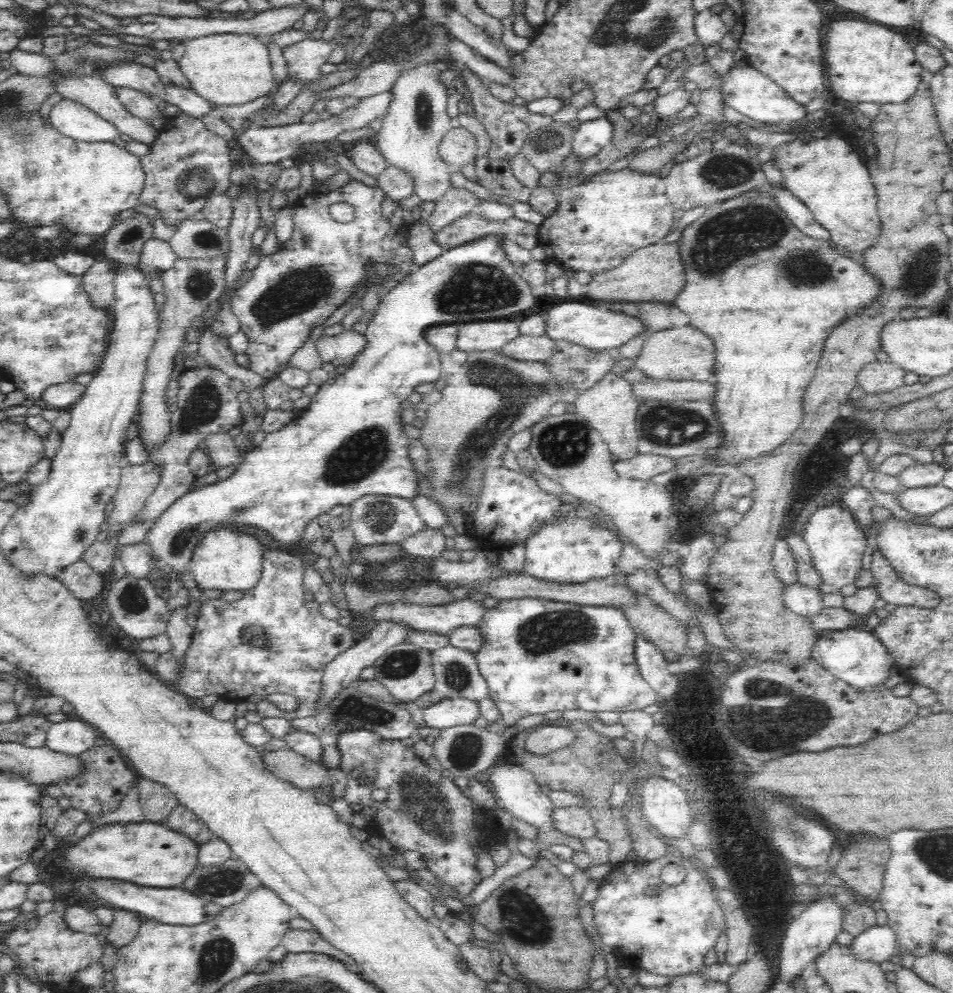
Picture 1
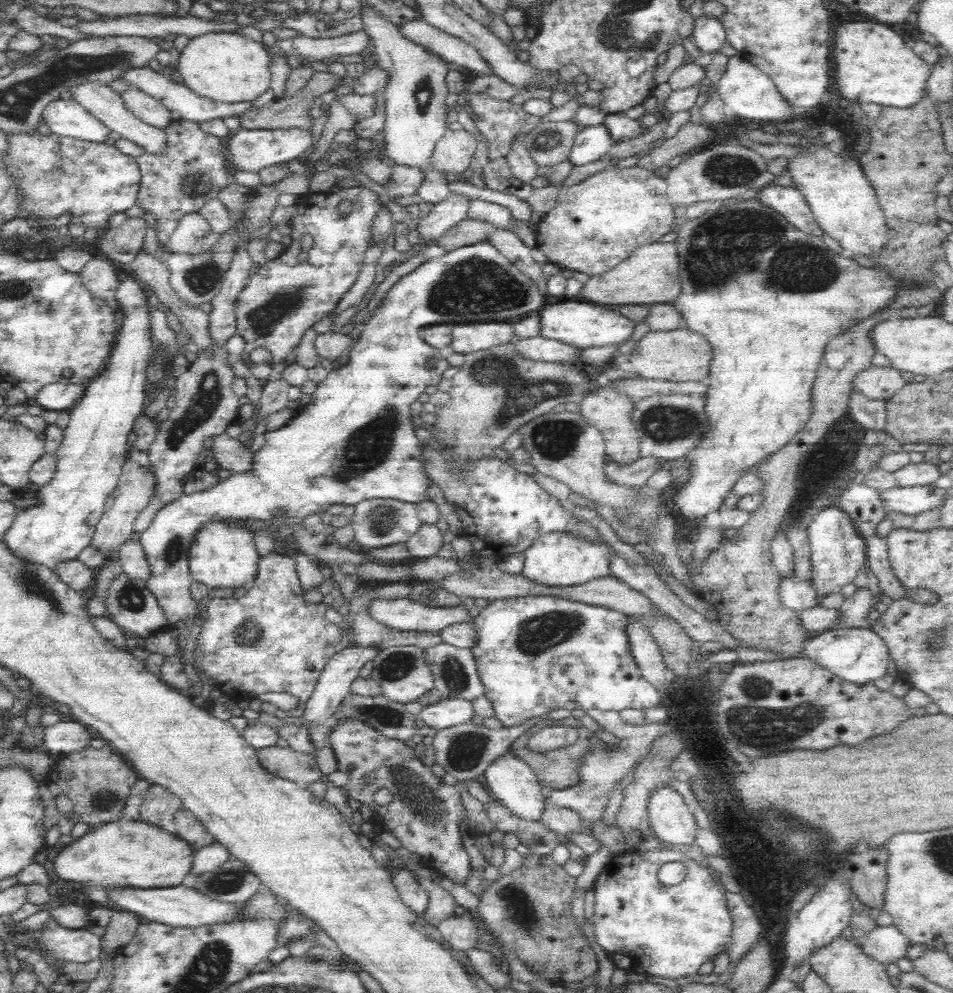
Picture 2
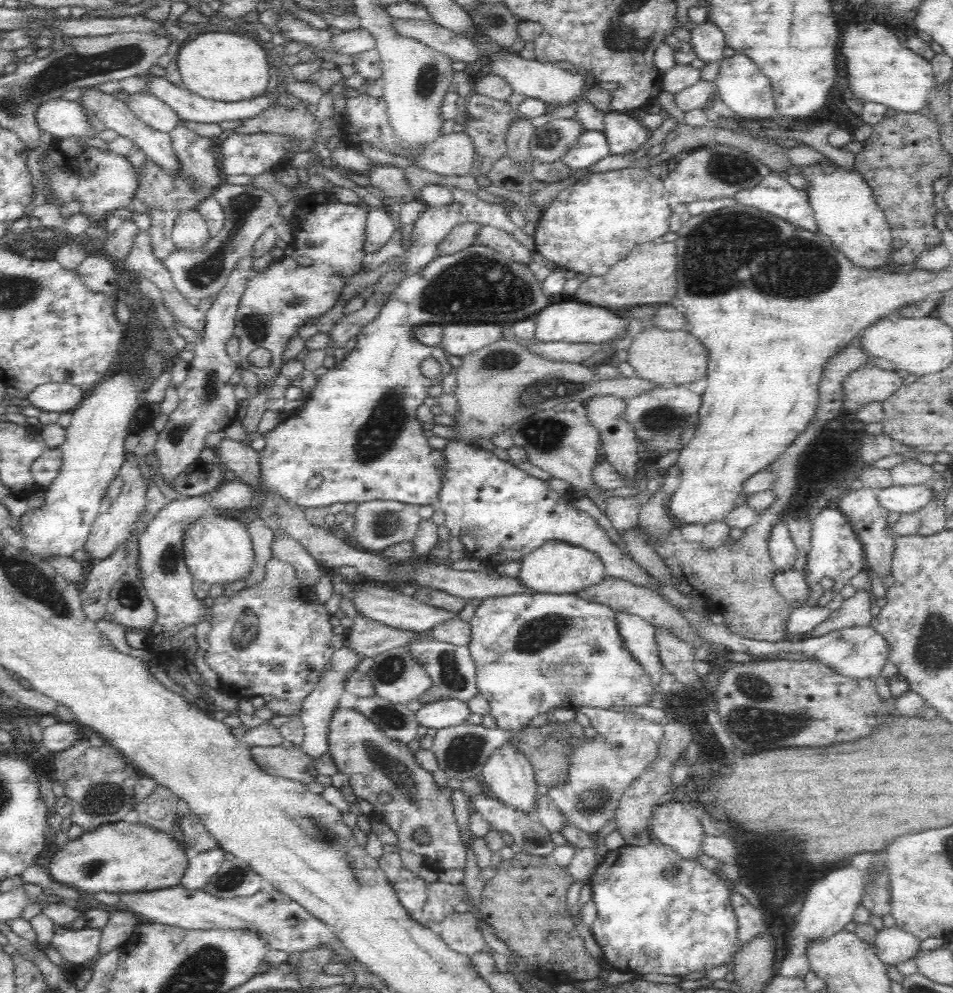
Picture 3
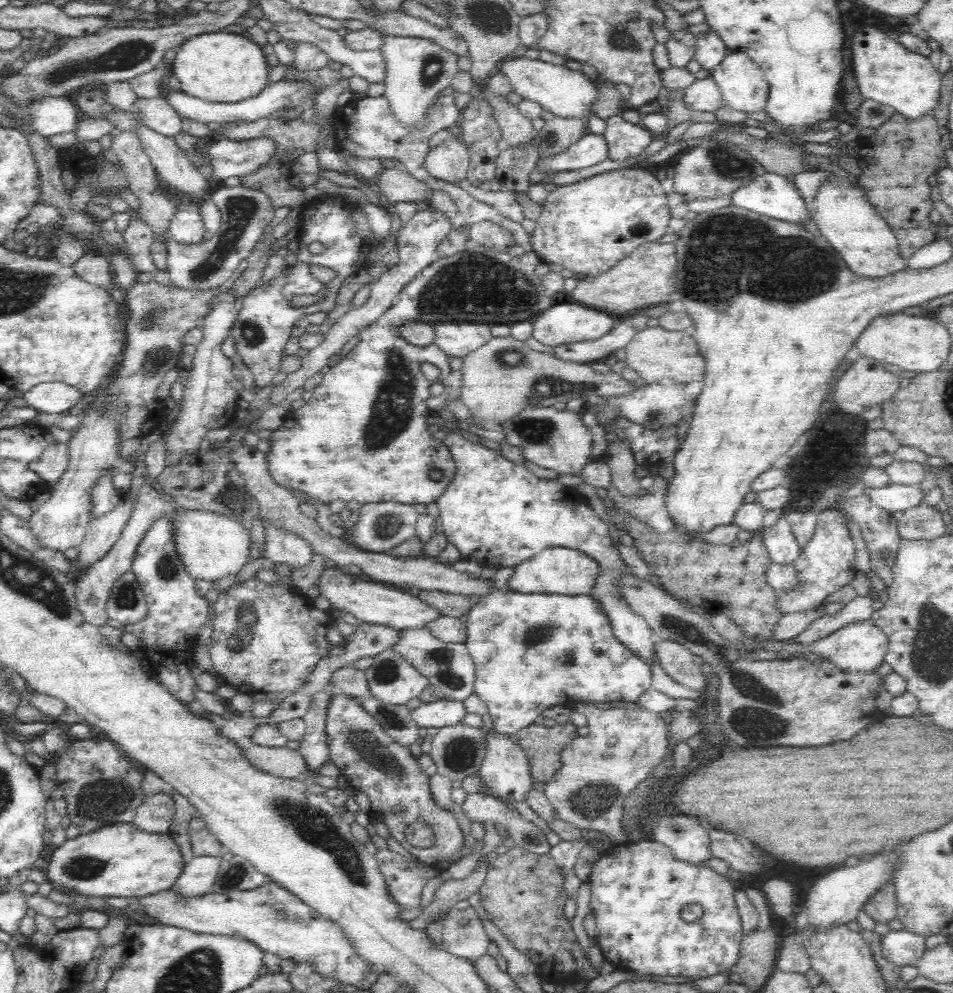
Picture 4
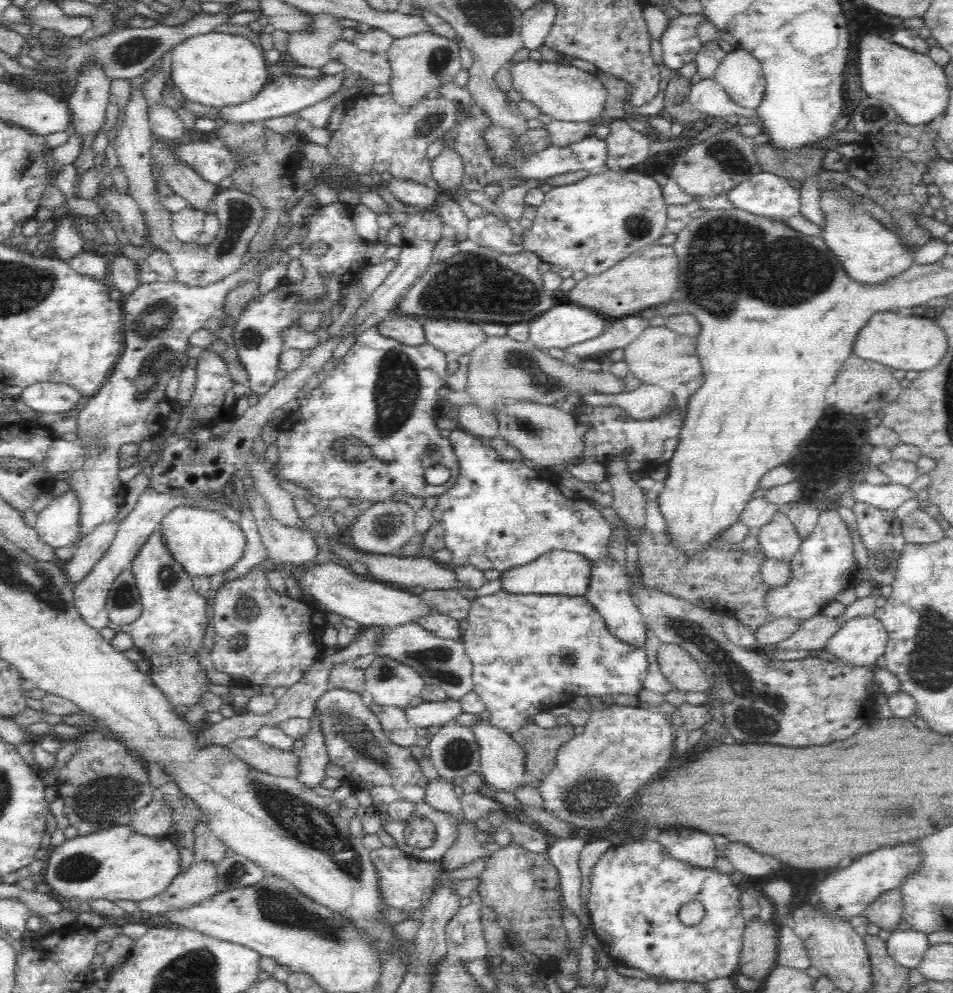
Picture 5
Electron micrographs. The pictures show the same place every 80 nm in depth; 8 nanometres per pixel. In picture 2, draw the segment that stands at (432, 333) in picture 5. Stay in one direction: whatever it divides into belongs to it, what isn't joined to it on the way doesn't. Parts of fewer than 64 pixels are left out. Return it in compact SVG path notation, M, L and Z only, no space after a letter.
M486 322L455 325L452 334L452 350L468 354L488 350L511 343L516 336L514 322Z

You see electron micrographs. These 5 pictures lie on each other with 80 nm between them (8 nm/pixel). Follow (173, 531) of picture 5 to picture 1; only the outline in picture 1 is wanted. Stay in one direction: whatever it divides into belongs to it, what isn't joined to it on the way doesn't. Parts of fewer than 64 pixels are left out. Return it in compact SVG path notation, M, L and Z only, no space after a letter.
M218 527L209 530L194 549L190 574L203 589L224 592L248 592L254 590L263 573L263 554L266 549L251 534L239 533Z

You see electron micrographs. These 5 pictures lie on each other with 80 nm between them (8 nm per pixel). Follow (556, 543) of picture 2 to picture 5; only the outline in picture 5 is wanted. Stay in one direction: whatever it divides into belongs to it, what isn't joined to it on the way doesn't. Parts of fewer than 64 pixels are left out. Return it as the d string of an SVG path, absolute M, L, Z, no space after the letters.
M550 550L528 564L505 571L502 576L503 590L512 594L558 594L585 596L587 593L593 561L583 554L569 550Z

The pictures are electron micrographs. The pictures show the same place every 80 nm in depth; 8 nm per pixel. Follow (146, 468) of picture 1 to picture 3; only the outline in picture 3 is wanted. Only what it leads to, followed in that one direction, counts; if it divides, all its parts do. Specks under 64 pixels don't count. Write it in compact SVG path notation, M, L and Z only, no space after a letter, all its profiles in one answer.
M136 458L126 461L121 466L119 477L124 483L122 484L120 493L111 504L105 506L103 512L96 518L83 548L83 550L92 558L96 558L96 560L101 561L108 558L120 545L128 540L140 512L144 510L147 503L149 483L146 484Z

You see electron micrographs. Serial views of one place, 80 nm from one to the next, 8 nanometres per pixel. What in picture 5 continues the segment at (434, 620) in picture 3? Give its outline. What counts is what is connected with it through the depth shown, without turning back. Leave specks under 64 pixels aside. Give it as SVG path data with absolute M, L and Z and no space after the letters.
M324 563L313 567L303 576L300 586L320 602L322 609L332 619L352 618L361 628L404 626L417 623L419 618L434 613L420 596L380 581L363 580L340 564Z

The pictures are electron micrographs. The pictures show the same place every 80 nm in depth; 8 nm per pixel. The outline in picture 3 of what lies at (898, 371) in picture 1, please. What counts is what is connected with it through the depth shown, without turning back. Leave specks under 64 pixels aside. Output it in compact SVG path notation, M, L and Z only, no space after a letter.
M869 360L861 369L855 370L849 377L846 377L843 384L844 409L856 413L865 402L884 402L903 385L902 380L898 371L879 368L872 363L872 360Z

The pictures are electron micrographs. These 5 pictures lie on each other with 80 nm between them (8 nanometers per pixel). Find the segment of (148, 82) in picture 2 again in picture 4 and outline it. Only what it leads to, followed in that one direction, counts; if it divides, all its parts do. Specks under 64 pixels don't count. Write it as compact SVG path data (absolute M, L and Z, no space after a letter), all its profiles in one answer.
M282 79L277 83L269 83L267 87L259 92L254 98L247 98L240 102L208 102L194 96L186 94L180 90L168 89L165 92L161 92L162 84L160 84L160 95L168 102L168 104L178 113L180 118L188 118L188 120L196 120L196 122L202 122L202 124L210 124L210 122L220 122L224 125L229 123L242 123L242 122L254 122L264 116L270 116L281 112L282 108L288 108L292 104L301 104L304 100L308 99L310 90L314 89L314 85L308 85L305 81L294 81L293 83L287 82L286 79Z

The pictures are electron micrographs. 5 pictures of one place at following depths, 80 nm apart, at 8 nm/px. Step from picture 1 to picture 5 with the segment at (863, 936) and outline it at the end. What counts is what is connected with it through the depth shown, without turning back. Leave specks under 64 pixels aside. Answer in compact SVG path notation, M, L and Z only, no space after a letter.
M896 929L885 940L886 952L895 962L909 970L917 969L922 957L931 945L924 933L915 930Z

